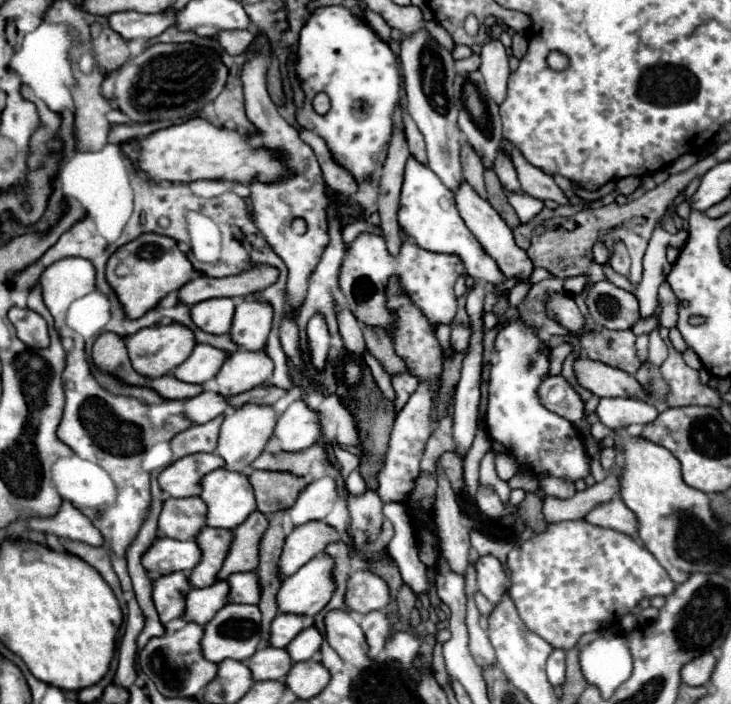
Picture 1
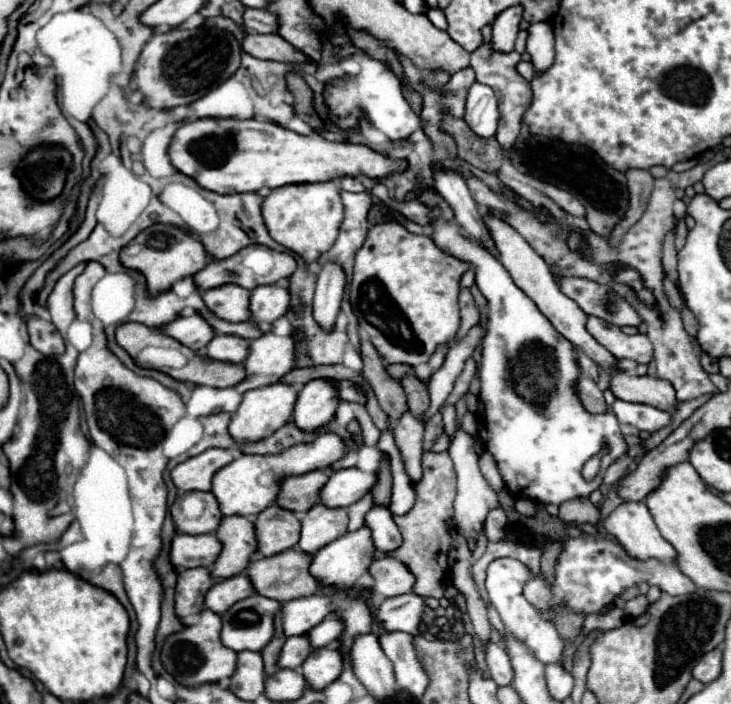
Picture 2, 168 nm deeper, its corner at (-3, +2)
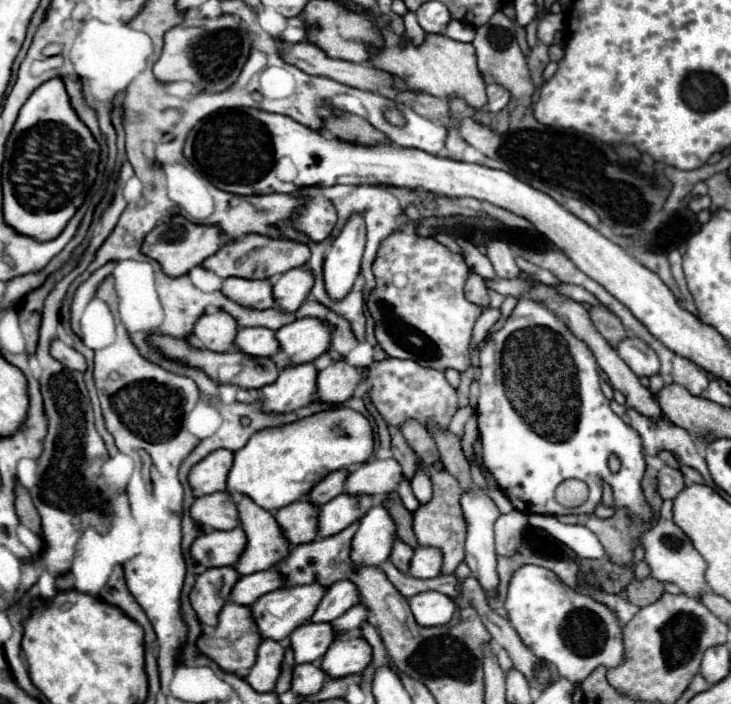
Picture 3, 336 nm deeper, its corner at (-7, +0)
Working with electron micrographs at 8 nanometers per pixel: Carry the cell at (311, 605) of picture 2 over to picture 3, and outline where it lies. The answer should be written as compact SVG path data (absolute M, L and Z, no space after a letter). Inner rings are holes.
M337 581L327 589L327 593L325 593L323 601L319 603L319 607L317 607L315 615L311 617L311 621L315 621L315 623L333 621L357 603L359 603L357 585L353 585L351 581Z

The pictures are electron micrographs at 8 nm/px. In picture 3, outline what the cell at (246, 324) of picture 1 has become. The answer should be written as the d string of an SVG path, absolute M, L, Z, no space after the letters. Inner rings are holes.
M305 267L289 269L287 273L279 275L273 283L273 295L277 301L277 307L281 311L297 311L305 297L309 295L315 279L313 273Z

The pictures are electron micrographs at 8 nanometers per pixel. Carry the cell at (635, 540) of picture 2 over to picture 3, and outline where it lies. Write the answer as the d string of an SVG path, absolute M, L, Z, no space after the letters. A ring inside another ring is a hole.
M672 500L663 501L659 514L653 521L653 527L647 533L643 533L641 545L645 547L645 561L651 567L651 577L663 583L675 583L685 595L701 599L701 595L707 591L705 583L707 563L701 557L701 553L693 547L691 539L675 525Z

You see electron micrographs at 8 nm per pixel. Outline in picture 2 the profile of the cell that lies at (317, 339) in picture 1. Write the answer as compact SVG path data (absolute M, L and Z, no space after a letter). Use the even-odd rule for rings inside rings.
M325 263L317 279L317 289L315 289L315 299L313 299L313 317L319 323L319 327L327 333L335 325L343 291L345 291L343 269L335 263Z

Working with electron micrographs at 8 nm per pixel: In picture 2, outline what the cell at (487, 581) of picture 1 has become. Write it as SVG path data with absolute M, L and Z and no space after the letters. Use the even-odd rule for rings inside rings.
M495 559L489 569L487 569L487 579L485 579L485 589L489 593L491 605L499 611L507 631L511 631L517 639L521 639L529 651L543 663L561 663L561 651L565 647L563 639L559 637L555 625L547 619L541 619L541 615L533 609L533 605L527 603L523 597L523 583L531 577L531 571L515 561L515 559Z

